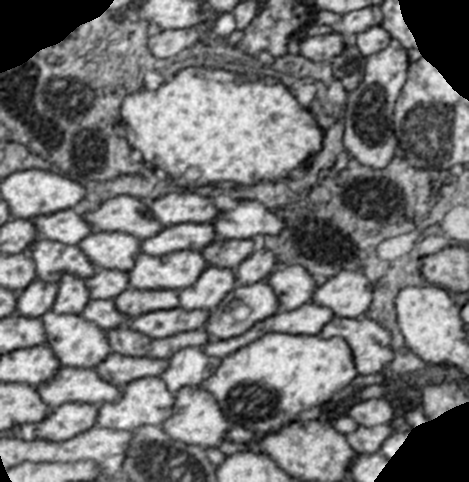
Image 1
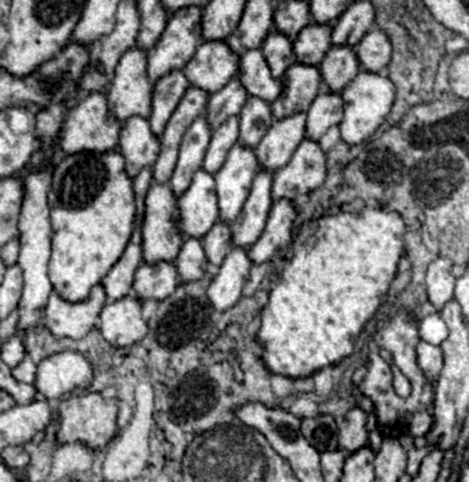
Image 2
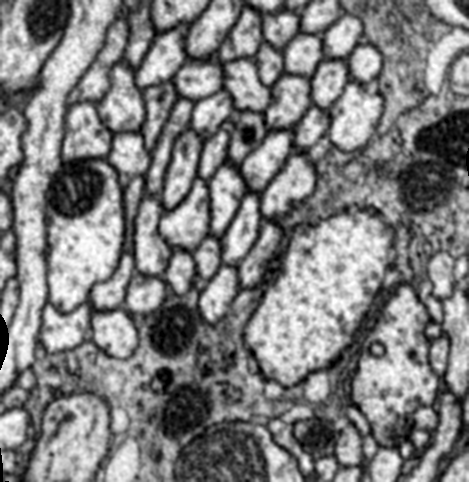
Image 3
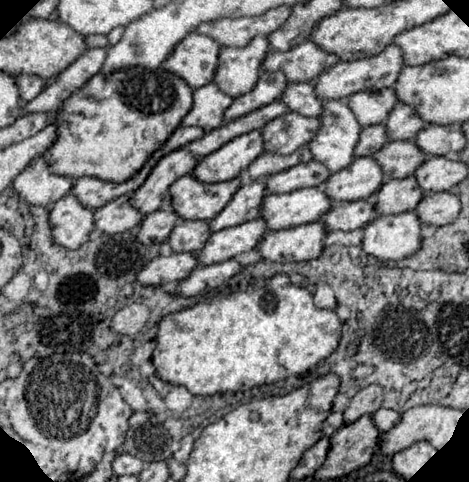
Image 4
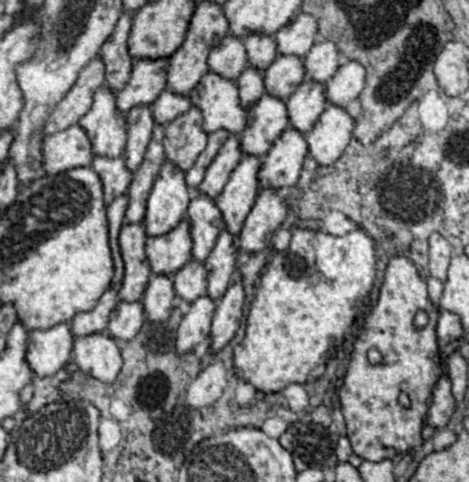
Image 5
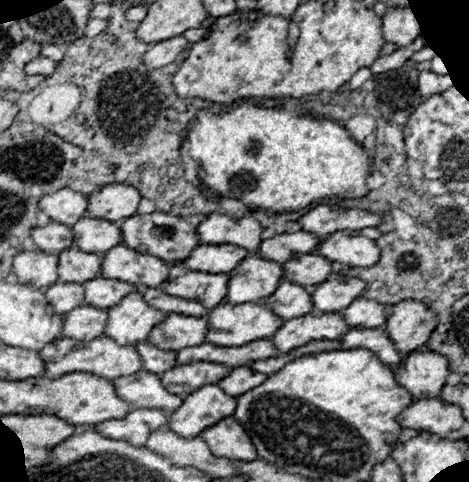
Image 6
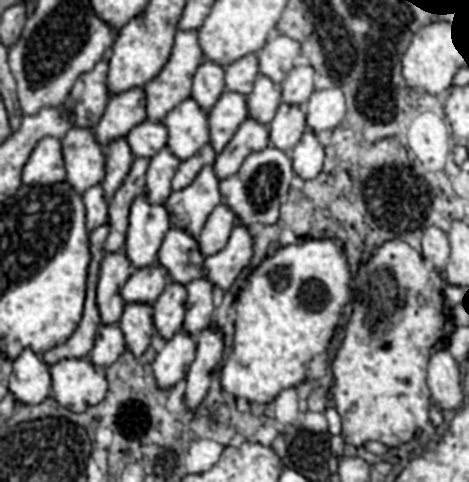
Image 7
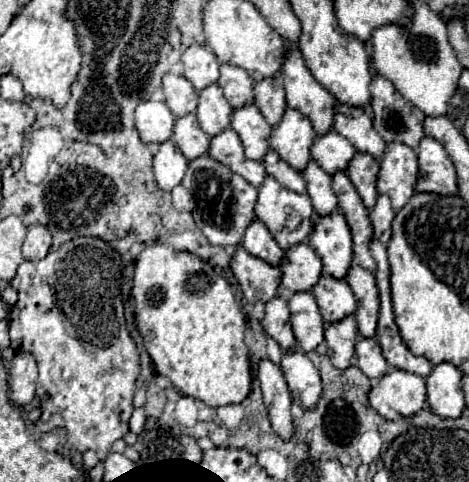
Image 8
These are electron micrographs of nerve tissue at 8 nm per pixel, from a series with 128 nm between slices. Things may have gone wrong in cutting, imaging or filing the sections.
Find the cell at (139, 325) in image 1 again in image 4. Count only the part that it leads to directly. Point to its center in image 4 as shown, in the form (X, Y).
(225, 165)

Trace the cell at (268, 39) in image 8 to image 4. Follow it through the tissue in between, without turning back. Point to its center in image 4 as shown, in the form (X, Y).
(449, 91)

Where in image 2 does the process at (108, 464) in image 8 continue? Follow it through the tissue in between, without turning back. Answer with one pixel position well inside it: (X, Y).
(391, 461)

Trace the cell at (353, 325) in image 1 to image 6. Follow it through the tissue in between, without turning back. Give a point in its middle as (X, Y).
(422, 376)

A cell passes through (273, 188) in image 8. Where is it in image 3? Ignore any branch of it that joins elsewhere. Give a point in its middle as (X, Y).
(251, 128)

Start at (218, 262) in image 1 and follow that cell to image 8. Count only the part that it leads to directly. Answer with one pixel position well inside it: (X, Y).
(307, 326)

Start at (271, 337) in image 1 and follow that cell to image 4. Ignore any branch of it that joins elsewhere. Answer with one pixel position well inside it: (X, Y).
(110, 129)

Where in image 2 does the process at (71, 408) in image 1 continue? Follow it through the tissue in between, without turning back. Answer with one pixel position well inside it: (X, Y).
(154, 17)

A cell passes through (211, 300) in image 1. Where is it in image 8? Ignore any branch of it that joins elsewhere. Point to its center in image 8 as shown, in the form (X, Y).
(335, 301)

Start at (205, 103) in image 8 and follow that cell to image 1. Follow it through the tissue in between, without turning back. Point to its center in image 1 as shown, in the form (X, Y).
(13, 272)

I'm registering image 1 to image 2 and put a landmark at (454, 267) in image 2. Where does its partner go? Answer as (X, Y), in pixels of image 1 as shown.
(146, 38)

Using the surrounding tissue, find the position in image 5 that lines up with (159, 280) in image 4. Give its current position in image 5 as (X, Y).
(209, 322)

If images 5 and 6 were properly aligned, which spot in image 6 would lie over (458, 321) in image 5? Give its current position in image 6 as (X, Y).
(221, 4)

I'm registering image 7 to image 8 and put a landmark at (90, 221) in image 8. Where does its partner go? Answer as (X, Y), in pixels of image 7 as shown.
(378, 221)

